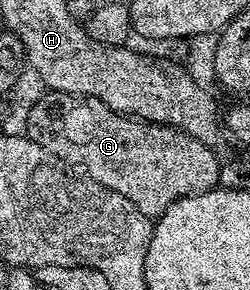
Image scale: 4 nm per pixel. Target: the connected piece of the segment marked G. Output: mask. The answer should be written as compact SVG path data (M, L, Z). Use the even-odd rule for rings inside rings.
M51 90L43 94L31 105L30 112L26 115L25 138L36 141L40 149L48 149L48 153L65 163L67 168L77 169L93 183L120 193L120 197L132 201L132 205L136 205L140 213L157 217L184 197L199 195L218 187L220 159L214 156L215 148L209 147L204 141L174 127L145 123L133 115L122 115L91 95L73 95L70 92Z

